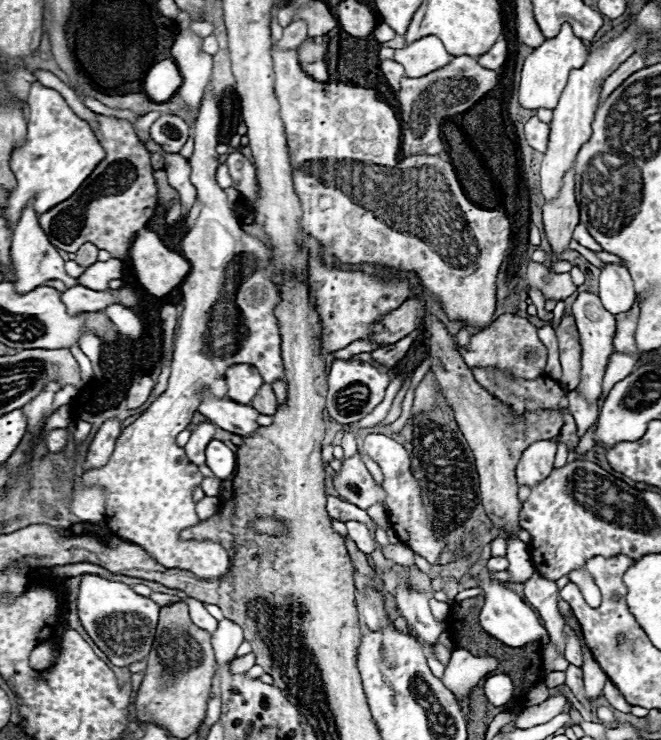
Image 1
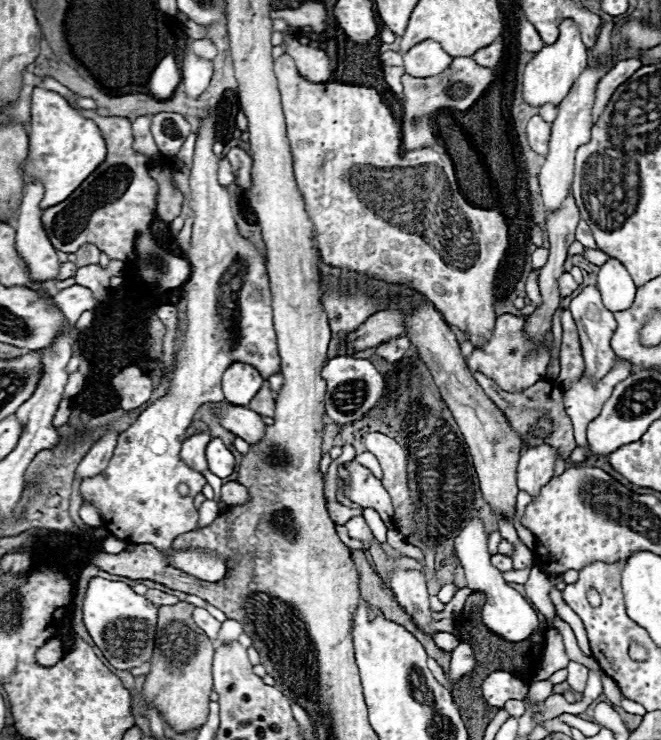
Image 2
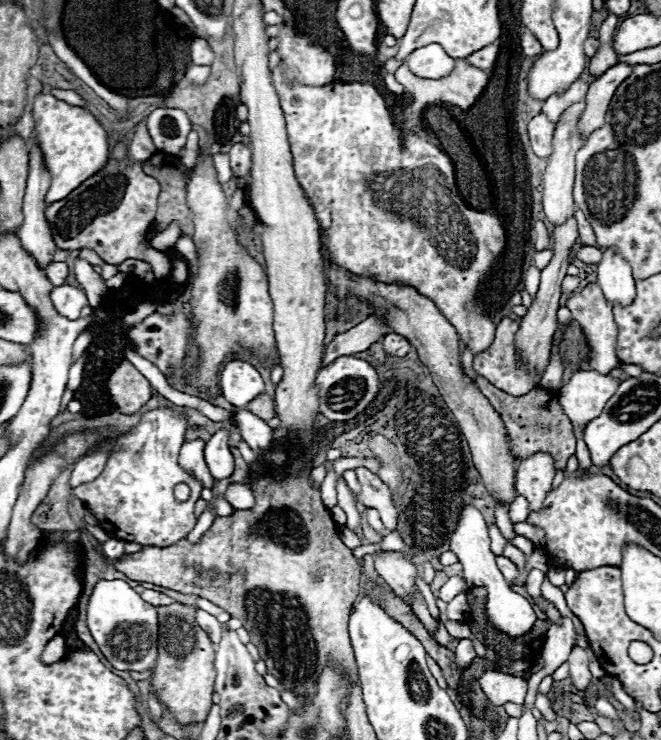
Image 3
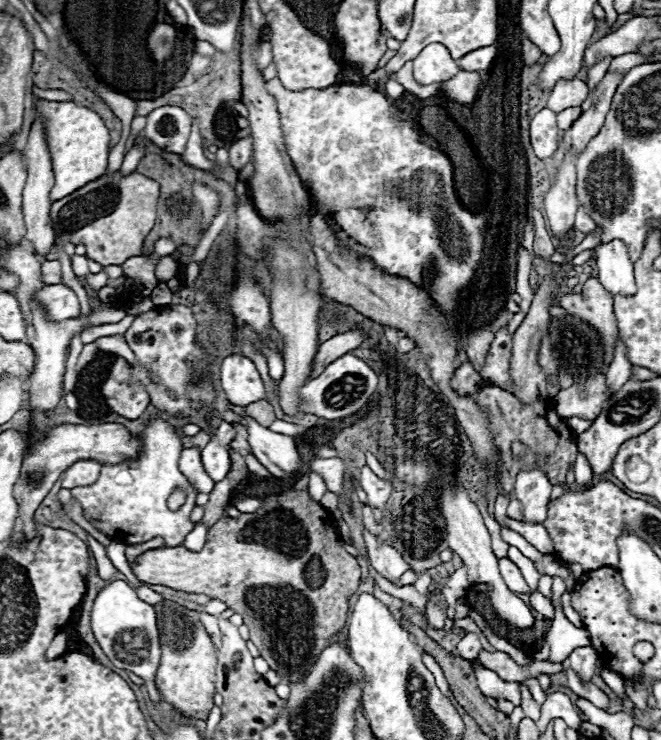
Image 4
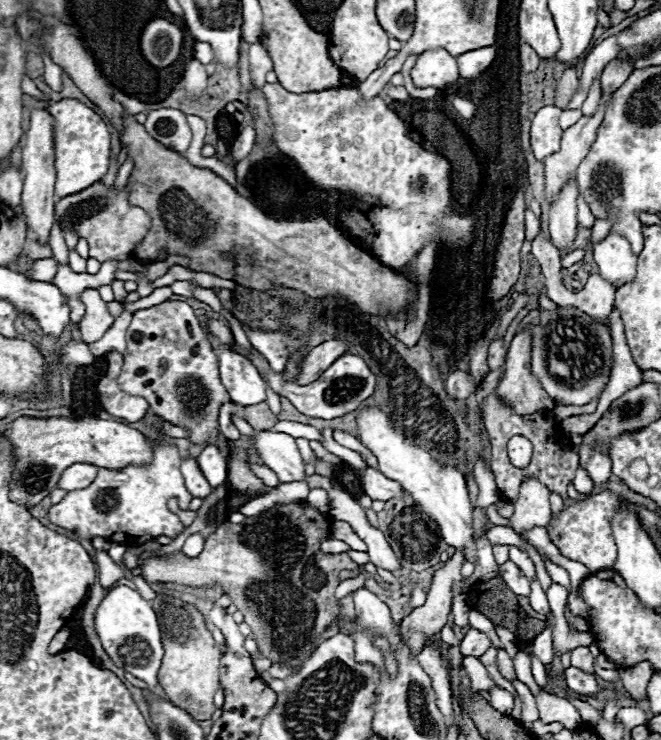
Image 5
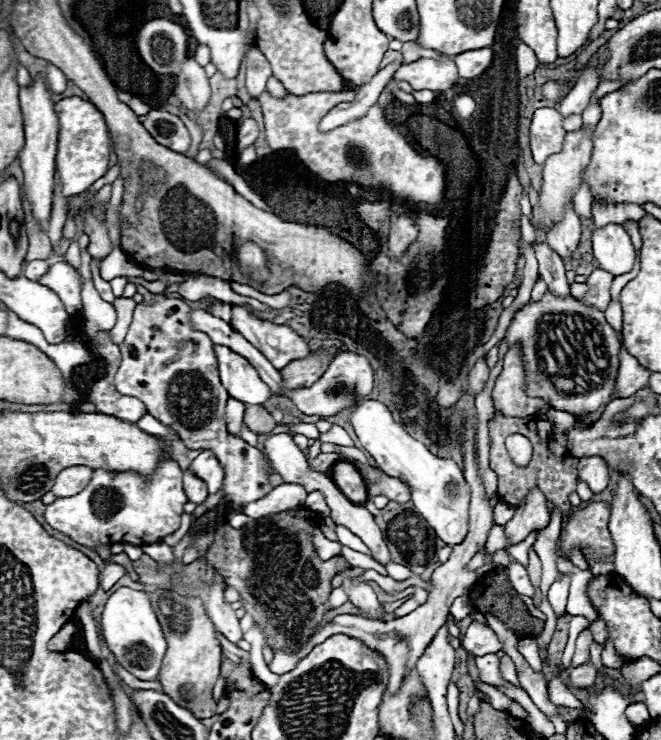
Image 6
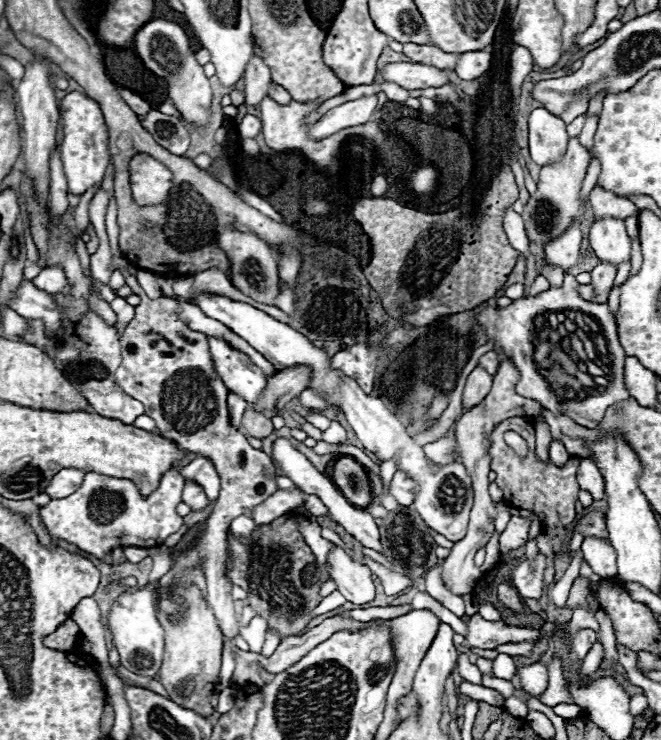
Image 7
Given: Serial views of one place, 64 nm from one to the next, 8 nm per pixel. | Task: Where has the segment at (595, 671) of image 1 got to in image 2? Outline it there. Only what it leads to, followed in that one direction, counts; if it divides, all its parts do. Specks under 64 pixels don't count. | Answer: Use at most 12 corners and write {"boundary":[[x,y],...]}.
{"boundary":[[590,672],[584,690],[584,706],[602,694],[602,672]]}

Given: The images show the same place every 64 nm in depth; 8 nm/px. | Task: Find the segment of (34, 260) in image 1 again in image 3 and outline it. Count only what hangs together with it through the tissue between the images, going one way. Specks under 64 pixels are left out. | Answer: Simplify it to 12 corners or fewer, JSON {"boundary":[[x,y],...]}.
{"boundary":[[32,134],[20,244],[40,268],[56,244],[44,210],[50,172]]}

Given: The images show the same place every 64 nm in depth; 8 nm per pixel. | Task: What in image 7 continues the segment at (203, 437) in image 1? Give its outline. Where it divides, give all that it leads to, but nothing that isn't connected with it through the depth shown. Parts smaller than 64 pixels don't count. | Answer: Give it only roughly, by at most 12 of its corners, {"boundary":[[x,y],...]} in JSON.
{"boundary":[[196,484],[184,486],[182,502],[192,512],[204,510],[208,498]]}

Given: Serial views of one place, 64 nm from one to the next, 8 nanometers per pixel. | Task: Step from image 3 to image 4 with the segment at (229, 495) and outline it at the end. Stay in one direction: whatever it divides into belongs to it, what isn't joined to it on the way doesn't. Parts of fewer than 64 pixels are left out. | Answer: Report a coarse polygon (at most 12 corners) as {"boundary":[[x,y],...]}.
{"boundary":[[236,498],[234,506],[254,514],[262,506],[258,498]]}

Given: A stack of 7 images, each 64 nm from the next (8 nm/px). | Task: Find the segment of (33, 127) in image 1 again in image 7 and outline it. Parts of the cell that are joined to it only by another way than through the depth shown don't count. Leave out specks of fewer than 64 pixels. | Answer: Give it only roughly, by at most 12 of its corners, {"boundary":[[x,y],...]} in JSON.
{"boundary":[[60,100],[60,154],[72,194],[102,182],[110,164],[100,104]]}

